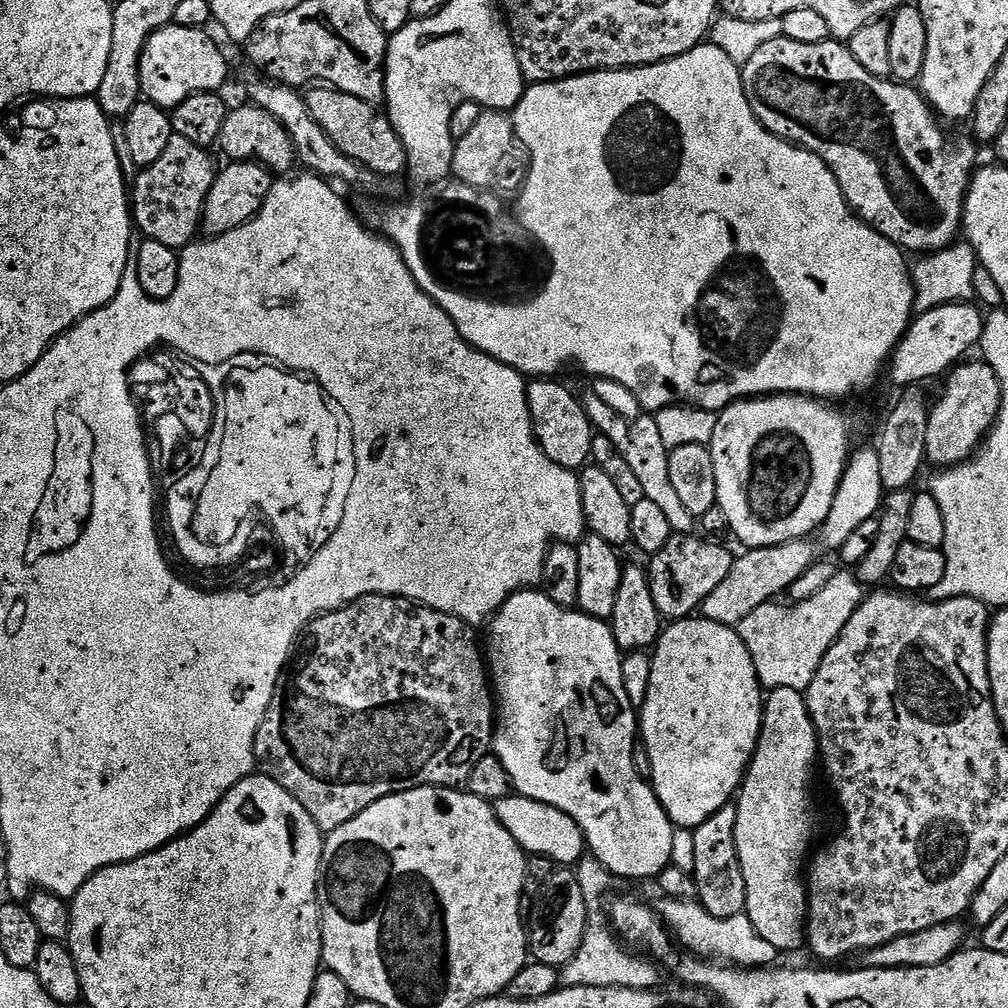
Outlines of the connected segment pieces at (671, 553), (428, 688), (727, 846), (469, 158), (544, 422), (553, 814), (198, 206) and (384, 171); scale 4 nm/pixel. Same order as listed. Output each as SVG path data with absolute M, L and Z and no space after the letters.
M674 534L670 542L662 546L662 550L651 553L649 560L652 561L646 564L650 594L654 596L654 606L658 606L660 615L665 621L687 620L693 614L699 613L700 604L706 602L706 598L710 598L710 593L726 579L726 574L730 574L734 552L723 548L724 546L723 543L713 542L696 534Z
M363 596L344 608L316 617L308 625L302 647L290 671L277 684L274 698L262 718L262 726L254 742L256 768L286 789L325 834L338 830L338 826L350 822L350 818L362 814L362 810L387 796L422 786L460 788L467 785L474 762L489 755L494 748L494 689L490 683L485 653L481 645L480 648L476 645L476 636L472 632L475 632L473 625L462 622L458 617L400 596Z
M729 802L722 806L706 822L702 822L692 833L694 840L694 868L690 873L696 882L696 900L714 918L734 918L735 916L745 915L746 906L746 878L742 878L742 866L738 862L738 846L734 842L734 826L738 822L735 803Z
M484 110L481 111L476 125L466 133L466 135L455 141L452 154L456 158L456 172L465 180L470 180L474 184L488 184L494 188L514 188L520 182L524 174L524 158L518 147L522 145L522 138L518 138L516 133L516 121L507 111L504 110Z
M536 378L528 384L530 422L540 449L558 466L580 470L591 461L594 429L587 407L556 378Z
M519 794L495 801L494 807L498 822L510 830L514 842L518 842L525 853L550 858L556 866L575 866L585 859L586 845L582 830L574 818L562 814L562 810Z
M174 134L158 162L137 171L134 177L136 185L133 183L130 188L130 207L135 227L139 231L141 228L147 239L177 250L187 248L197 239L204 219L206 198L218 171L212 154L209 149L194 146L194 142Z
M312 86L307 89L304 101L308 107L308 112L326 130L326 138L334 142L334 146L346 158L350 158L354 163L359 164L365 172L372 172L377 178L396 178L408 167L408 155L406 146L402 146L402 138L394 130L394 126L388 121L387 115L377 105L362 102L362 98L354 98L354 94L346 94L337 88L327 86Z

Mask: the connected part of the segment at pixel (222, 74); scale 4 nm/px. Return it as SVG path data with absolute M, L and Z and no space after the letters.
M169 26L158 30L146 42L140 59L140 91L151 103L165 110L171 110L186 102L199 92L219 93L220 87L228 80L228 60L224 52L208 37L209 33L202 28L178 28Z

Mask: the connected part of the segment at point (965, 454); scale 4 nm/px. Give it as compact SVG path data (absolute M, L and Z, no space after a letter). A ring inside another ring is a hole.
M961 363L947 373L944 389L940 392L941 400L937 404L935 401L928 413L926 460L929 465L937 464L935 467L940 470L964 464L974 456L1000 414L1002 390L998 374L994 374L989 364L968 363Z

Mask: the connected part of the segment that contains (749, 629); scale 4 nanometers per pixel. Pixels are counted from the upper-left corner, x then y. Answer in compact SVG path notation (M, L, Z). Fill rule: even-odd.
M840 570L822 590L818 590L818 594L814 594L814 598L791 606L769 602L746 614L738 631L742 642L746 642L746 650L750 650L761 689L785 688L807 693L810 682L814 682L814 674L818 674L818 666L822 666L822 658L826 658L826 650L830 650L838 634L842 634L865 595L865 585L851 571Z

